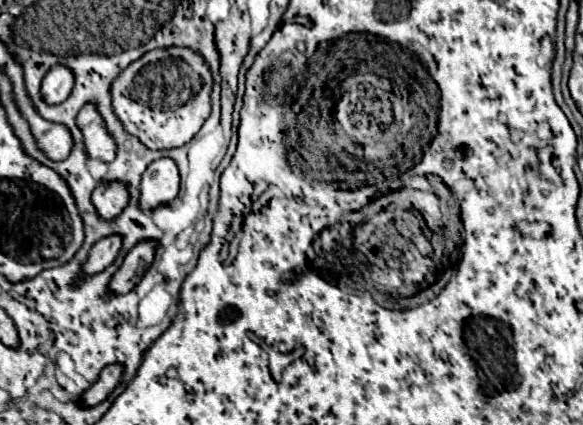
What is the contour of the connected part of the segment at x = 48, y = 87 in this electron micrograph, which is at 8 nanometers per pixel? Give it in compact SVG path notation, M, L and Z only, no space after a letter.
M56 65L52 67L46 77L42 79L42 95L48 103L60 103L64 101L74 87L74 75L72 69L66 65Z

